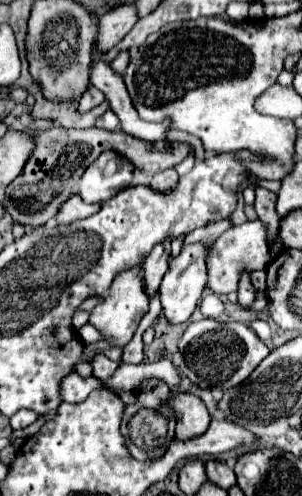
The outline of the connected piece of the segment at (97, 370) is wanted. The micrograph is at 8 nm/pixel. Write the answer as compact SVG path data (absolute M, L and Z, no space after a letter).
M104 354L94 356L94 358L90 360L90 364L92 364L92 376L96 376L96 378L108 378L108 376L112 376L112 372L118 368L118 364L112 362L110 358L106 358Z

